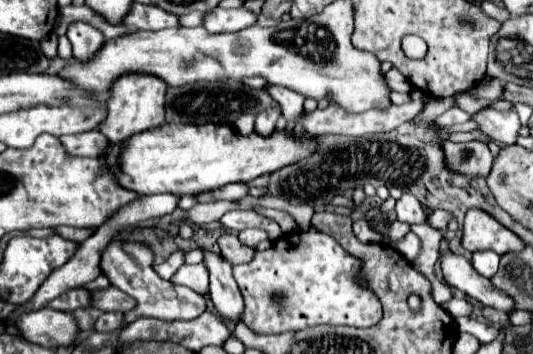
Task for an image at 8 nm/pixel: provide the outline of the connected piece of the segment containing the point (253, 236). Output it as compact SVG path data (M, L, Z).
M245 229L245 231L239 233L239 241L243 245L247 245L247 247L253 247L253 249L263 239L267 239L267 233L265 231L259 231L259 229Z

